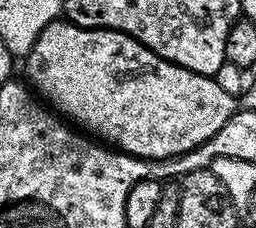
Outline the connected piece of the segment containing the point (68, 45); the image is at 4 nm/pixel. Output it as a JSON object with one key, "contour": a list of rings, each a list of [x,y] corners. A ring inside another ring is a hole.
{"contour":[[[68,20],[52,22],[39,32],[23,62],[28,85],[58,115],[120,153],[133,154],[151,162],[158,162],[160,158],[178,158],[180,154],[191,152],[191,148],[199,148],[199,144],[211,140],[211,136],[215,136],[215,132],[219,132],[239,109],[238,99],[228,94],[217,83],[216,77],[208,78],[179,64],[171,64],[151,52],[151,48],[139,44],[139,40],[118,30],[92,30]]]}

